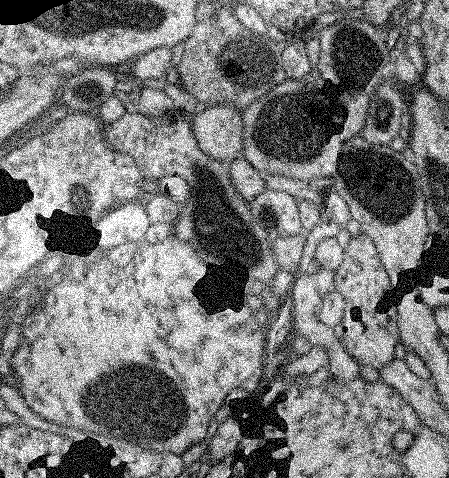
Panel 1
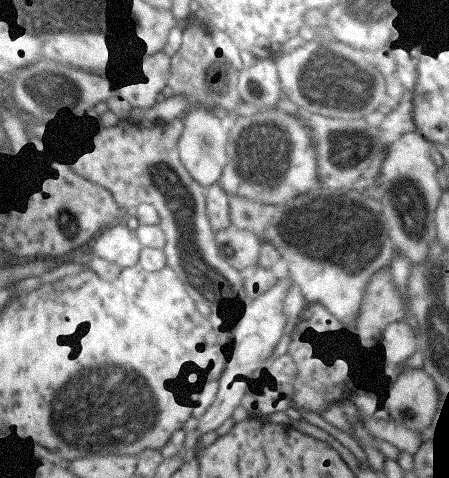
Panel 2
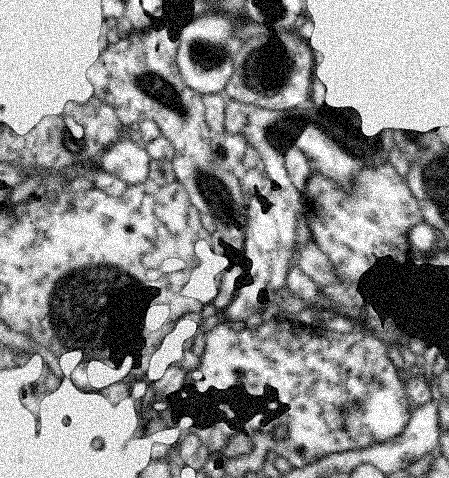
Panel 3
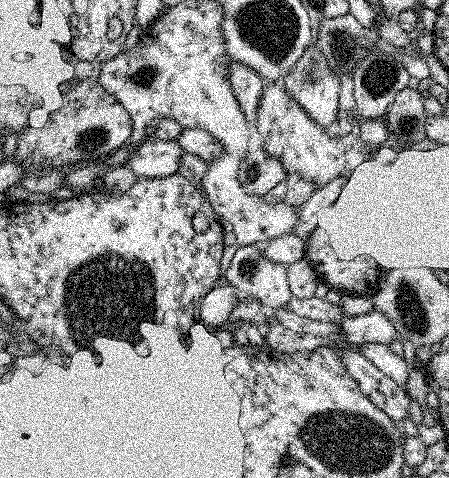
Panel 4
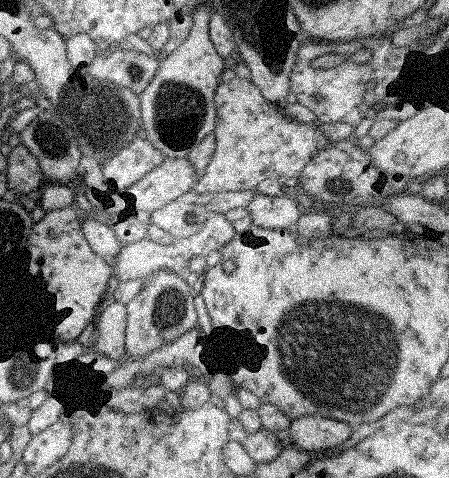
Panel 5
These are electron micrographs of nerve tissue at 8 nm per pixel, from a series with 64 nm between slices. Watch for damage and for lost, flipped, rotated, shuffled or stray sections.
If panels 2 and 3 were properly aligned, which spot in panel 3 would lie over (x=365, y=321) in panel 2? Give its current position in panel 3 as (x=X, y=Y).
(x=383, y=218)

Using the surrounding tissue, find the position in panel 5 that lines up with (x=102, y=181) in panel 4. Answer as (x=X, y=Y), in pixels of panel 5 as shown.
(x=328, y=224)

